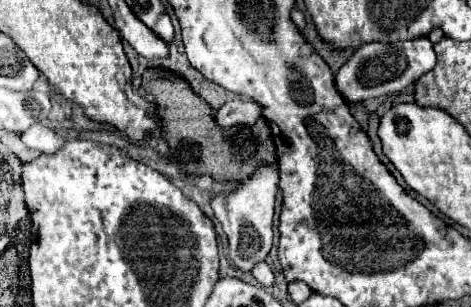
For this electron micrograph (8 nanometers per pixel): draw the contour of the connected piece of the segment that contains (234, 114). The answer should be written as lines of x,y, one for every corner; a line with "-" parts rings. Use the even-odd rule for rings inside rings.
232,100
214,114
214,120
220,128
230,128
236,124
256,124
256,120
260,118
260,106
254,100

